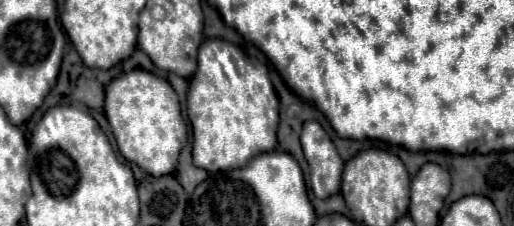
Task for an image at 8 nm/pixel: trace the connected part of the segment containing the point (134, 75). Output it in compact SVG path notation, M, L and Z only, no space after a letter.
M142 69L116 77L106 87L104 113L124 159L136 163L152 177L172 175L176 171L178 155L188 141L188 127L180 115L178 95L166 79Z

